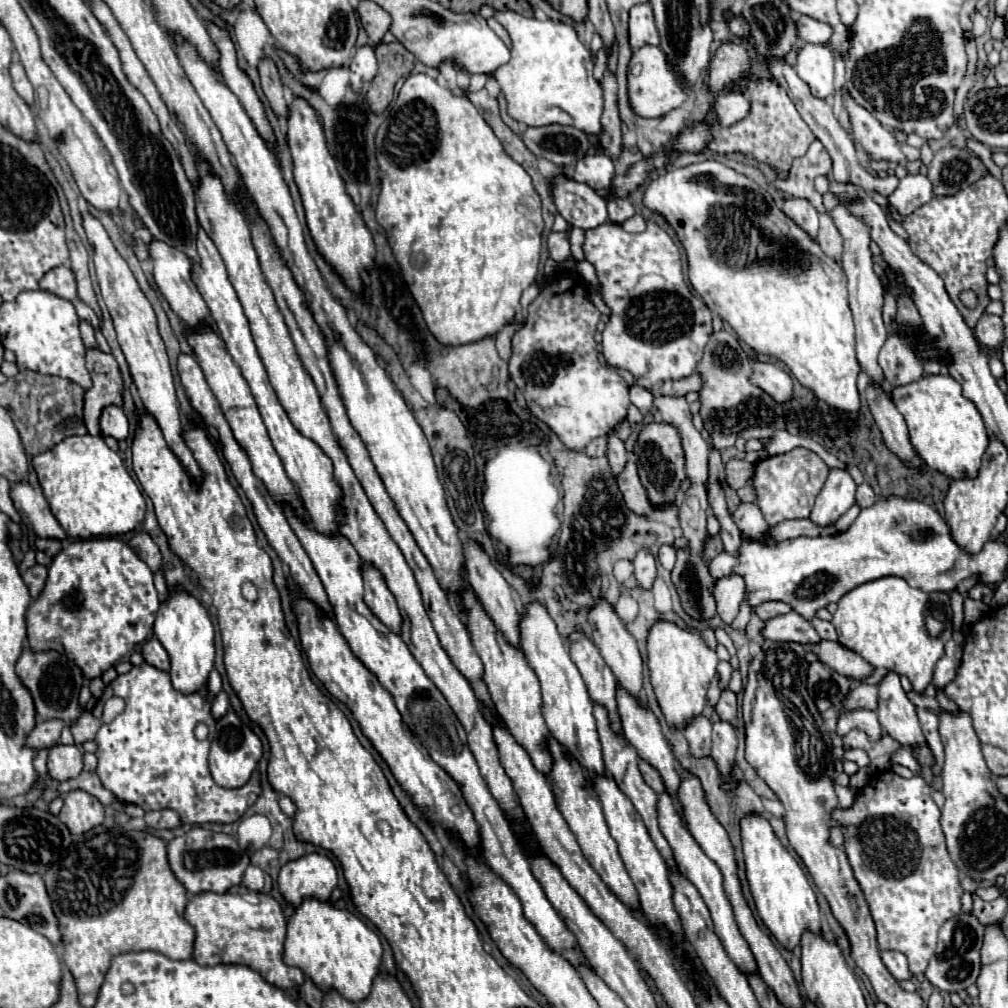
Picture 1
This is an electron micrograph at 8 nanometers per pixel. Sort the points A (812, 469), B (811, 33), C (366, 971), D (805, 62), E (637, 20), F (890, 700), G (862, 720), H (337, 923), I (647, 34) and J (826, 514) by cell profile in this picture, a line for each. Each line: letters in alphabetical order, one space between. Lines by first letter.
A
B
C H
D
E I
F
G
J

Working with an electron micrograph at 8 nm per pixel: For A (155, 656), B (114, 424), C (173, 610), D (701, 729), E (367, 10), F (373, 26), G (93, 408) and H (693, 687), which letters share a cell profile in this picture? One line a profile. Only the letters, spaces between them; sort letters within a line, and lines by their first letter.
A
B
C
D
E F
G
H

